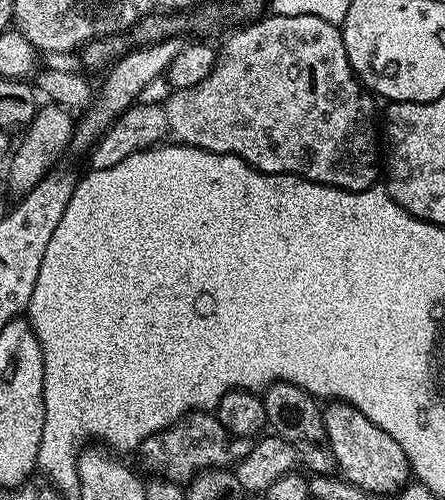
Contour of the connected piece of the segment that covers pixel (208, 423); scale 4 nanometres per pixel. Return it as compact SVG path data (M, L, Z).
M194 410L176 420L170 428L151 434L141 443L139 457L158 477L174 482L188 482L198 472L209 468L232 469L247 454L251 454L254 441L247 436L230 436L209 410Z

